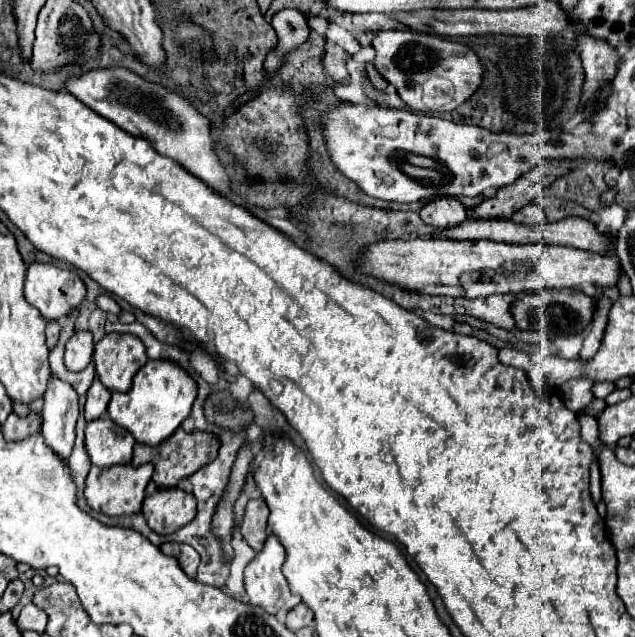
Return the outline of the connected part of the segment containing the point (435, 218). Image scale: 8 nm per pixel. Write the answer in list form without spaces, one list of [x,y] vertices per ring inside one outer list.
[[[437,198],[421,208],[421,220],[437,230],[459,226],[467,220],[467,210],[457,198]]]

